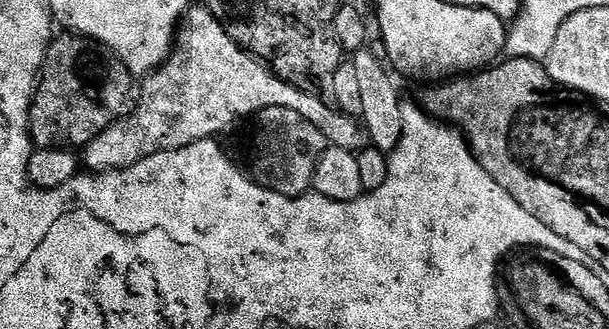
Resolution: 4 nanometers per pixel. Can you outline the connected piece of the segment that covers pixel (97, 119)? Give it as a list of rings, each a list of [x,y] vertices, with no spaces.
[[[77,34],[55,35],[46,51],[46,60],[42,63],[42,75],[38,78],[38,89],[30,102],[30,139],[35,149],[68,148],[85,149],[108,126],[120,122],[136,110],[142,97],[139,77],[133,76],[128,66],[112,50],[108,50],[98,40]]]

